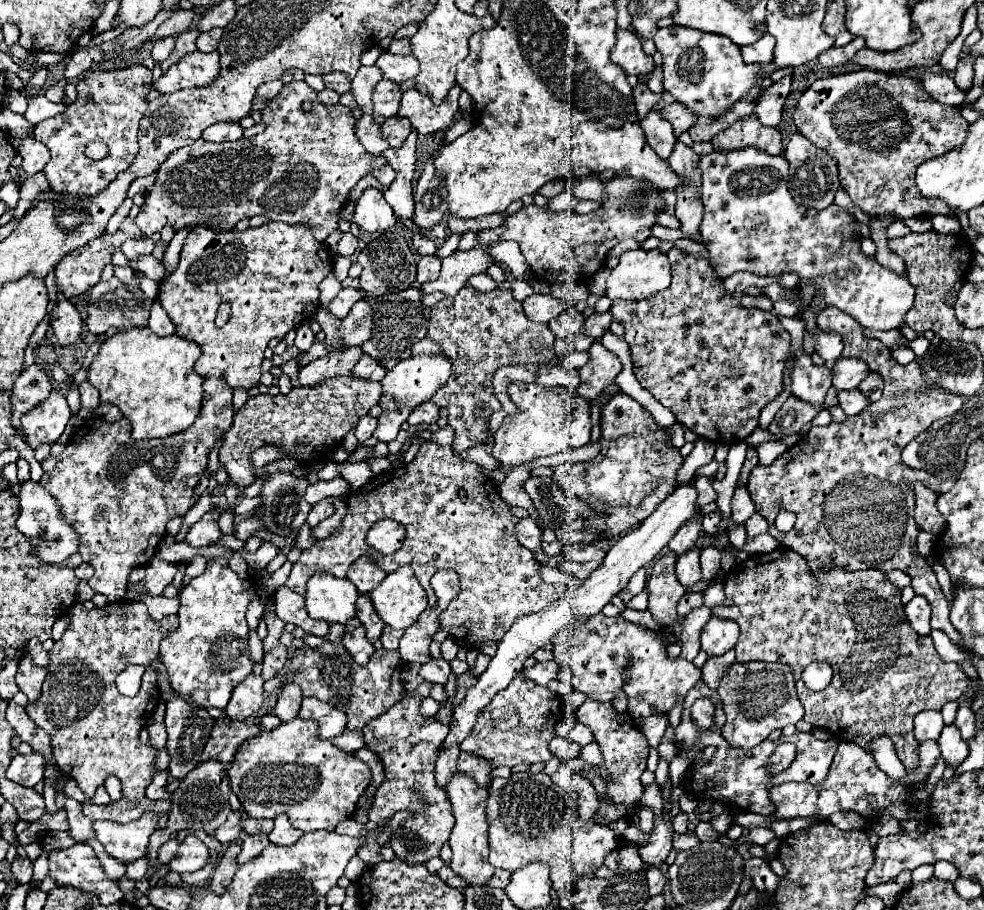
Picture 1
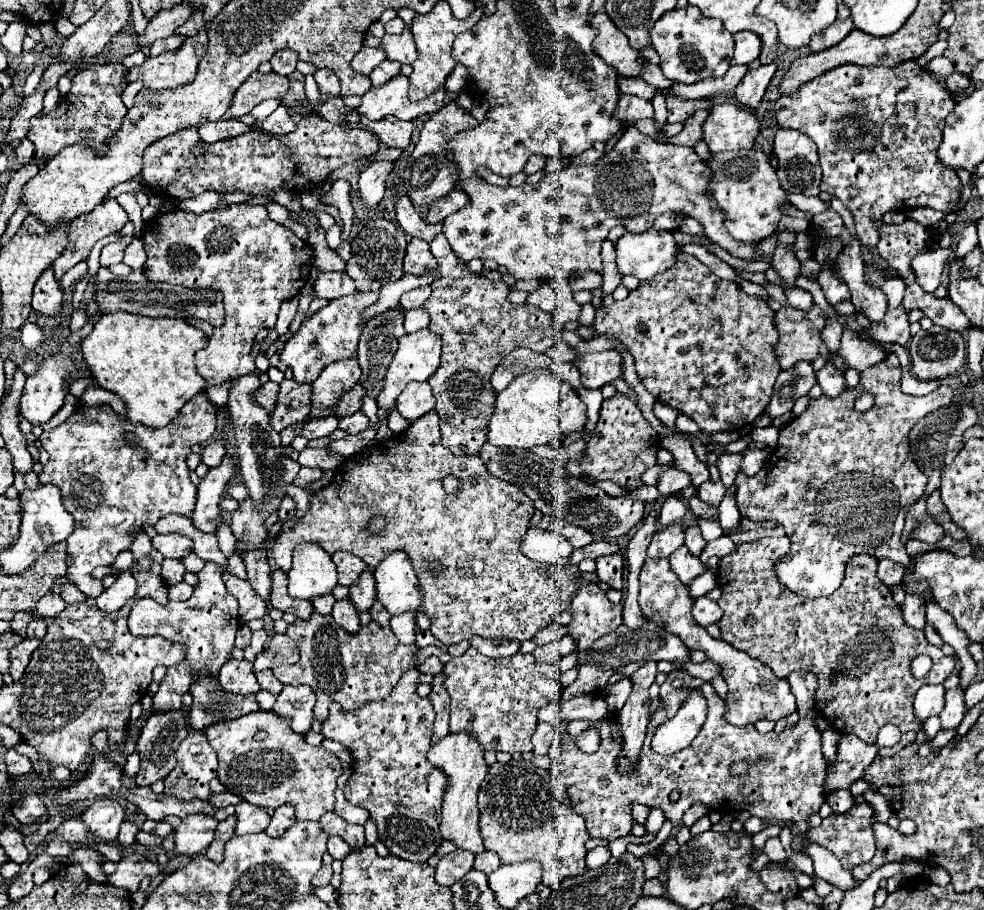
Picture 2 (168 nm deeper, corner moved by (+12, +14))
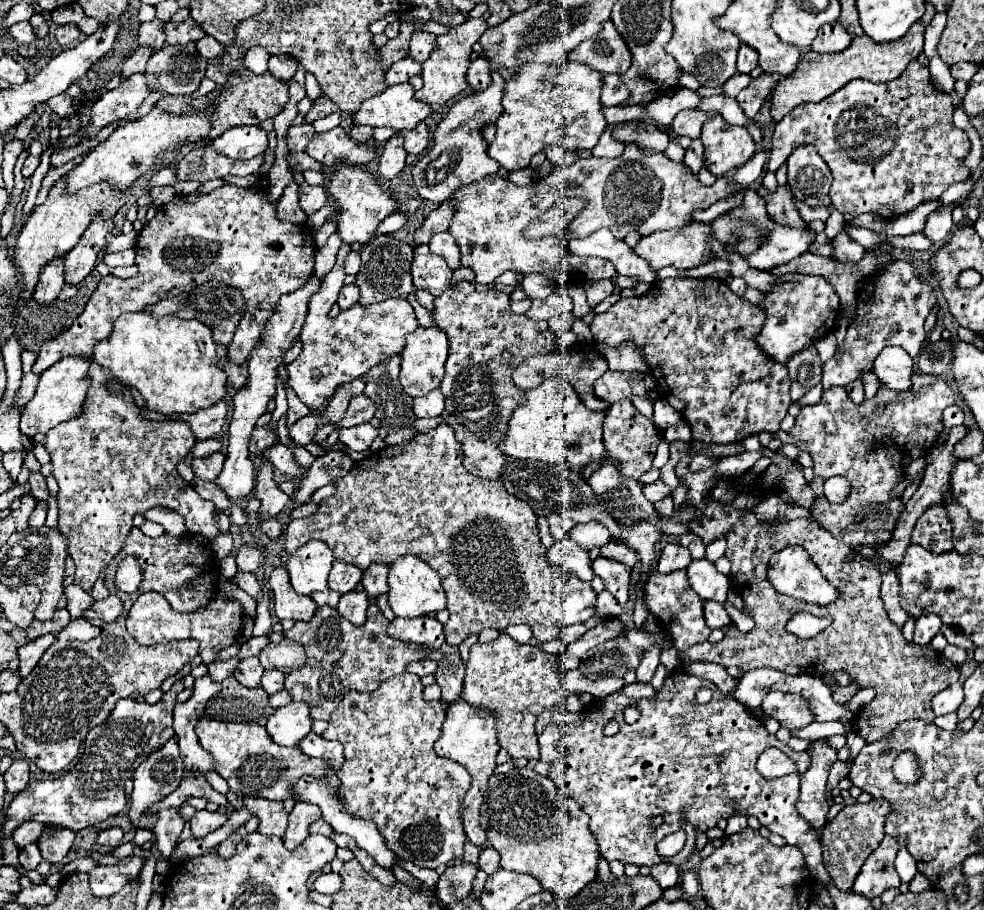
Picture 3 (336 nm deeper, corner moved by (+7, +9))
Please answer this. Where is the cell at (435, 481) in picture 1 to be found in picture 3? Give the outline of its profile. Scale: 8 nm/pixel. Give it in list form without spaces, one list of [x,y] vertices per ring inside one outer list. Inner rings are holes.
[[[442,423],[408,445],[386,447],[356,461],[348,475],[336,481],[334,487],[334,495],[320,503],[318,513],[306,519],[294,519],[288,525],[284,535],[286,551],[294,553],[304,543],[320,539],[328,543],[338,561],[356,565],[362,571],[370,561],[390,565],[402,555],[420,557],[440,575],[448,599],[446,609],[450,611],[450,619],[444,625],[448,645],[460,645],[466,637],[478,635],[486,627],[504,633],[506,627],[516,623],[528,625],[534,637],[546,643],[556,639],[564,627],[594,617],[596,593],[590,583],[546,561],[546,549],[540,543],[536,527],[538,515],[534,515],[524,501],[510,495],[500,481],[484,481],[464,469],[462,443],[454,437],[450,425]]]

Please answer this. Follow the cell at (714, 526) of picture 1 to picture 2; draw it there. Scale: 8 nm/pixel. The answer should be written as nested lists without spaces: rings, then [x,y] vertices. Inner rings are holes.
[[[707,480],[707,484],[703,484],[703,486],[699,488],[699,498],[701,498],[703,502],[707,502],[711,508],[717,508],[717,506],[721,504],[723,496],[725,496],[725,488],[723,488],[721,482],[711,482],[711,480]]]

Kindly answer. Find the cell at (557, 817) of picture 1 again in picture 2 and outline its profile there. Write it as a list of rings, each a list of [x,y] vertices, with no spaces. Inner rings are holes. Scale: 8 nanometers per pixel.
[[[527,760],[493,764],[479,790],[481,836],[485,850],[499,854],[503,864],[537,860],[543,866],[543,884],[557,888],[567,876],[585,872],[585,842],[591,838],[583,816],[575,814],[567,788],[551,780],[549,770],[535,768]]]

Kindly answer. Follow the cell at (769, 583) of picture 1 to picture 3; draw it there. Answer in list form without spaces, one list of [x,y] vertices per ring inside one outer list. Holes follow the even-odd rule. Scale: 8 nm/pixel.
[[[754,515],[744,517],[744,521],[738,521],[736,529],[726,537],[726,541],[726,557],[732,563],[732,589],[736,589],[736,593],[744,599],[746,609],[756,621],[756,627],[746,635],[738,629],[732,629],[732,633],[726,633],[720,643],[704,641],[692,645],[688,651],[682,651],[678,655],[680,663],[688,665],[694,661],[708,661],[724,667],[736,665],[742,671],[770,667],[784,673],[808,673],[816,677],[824,677],[826,673],[844,669],[848,675],[852,675],[854,685],[834,691],[834,699],[838,703],[848,703],[860,685],[876,689],[876,699],[864,705],[856,715],[856,733],[860,733],[868,743],[888,737],[898,727],[898,723],[906,719],[922,719],[928,723],[934,721],[936,715],[932,711],[932,697],[952,685],[952,681],[956,681],[960,673],[956,665],[940,651],[934,651],[930,645],[920,647],[906,643],[902,631],[890,625],[880,601],[880,573],[876,573],[876,569],[868,565],[866,557],[856,555],[854,559],[850,559],[852,549],[844,551],[844,543],[836,541],[826,529],[810,519],[788,521],[788,525],[784,525],[784,529],[776,533],[776,537],[772,537],[772,533],[768,533],[768,525],[760,525],[760,529],[756,529]],[[788,545],[805,547],[809,554],[817,551],[816,555],[810,557],[829,583],[839,590],[836,601],[832,601],[830,605],[812,605],[796,601],[792,597],[784,597],[776,593],[776,589],[772,589],[766,577],[768,561],[776,551]],[[800,611],[812,613],[816,617],[830,615],[832,623],[816,637],[800,639],[786,633],[786,623]]]

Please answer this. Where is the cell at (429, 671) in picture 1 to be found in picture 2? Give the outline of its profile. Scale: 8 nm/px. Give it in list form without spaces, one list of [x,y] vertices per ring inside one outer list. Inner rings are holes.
[[[429,656],[421,666],[419,666],[419,672],[425,672],[425,674],[439,674],[443,670],[443,662],[437,658],[437,656]]]

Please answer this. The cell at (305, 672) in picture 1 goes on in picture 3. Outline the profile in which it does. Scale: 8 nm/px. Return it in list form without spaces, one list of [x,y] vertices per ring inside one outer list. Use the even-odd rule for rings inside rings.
[[[376,603],[368,607],[368,619],[364,625],[356,627],[334,607],[318,607],[310,621],[296,621],[290,631],[284,631],[286,639],[294,639],[306,649],[306,663],[286,675],[286,689],[292,693],[294,701],[304,701],[310,709],[312,719],[328,721],[330,713],[336,709],[344,693],[356,691],[374,691],[388,677],[404,673],[404,667],[410,661],[422,659],[422,651],[402,639],[394,639],[386,633],[388,619],[382,615]]]

